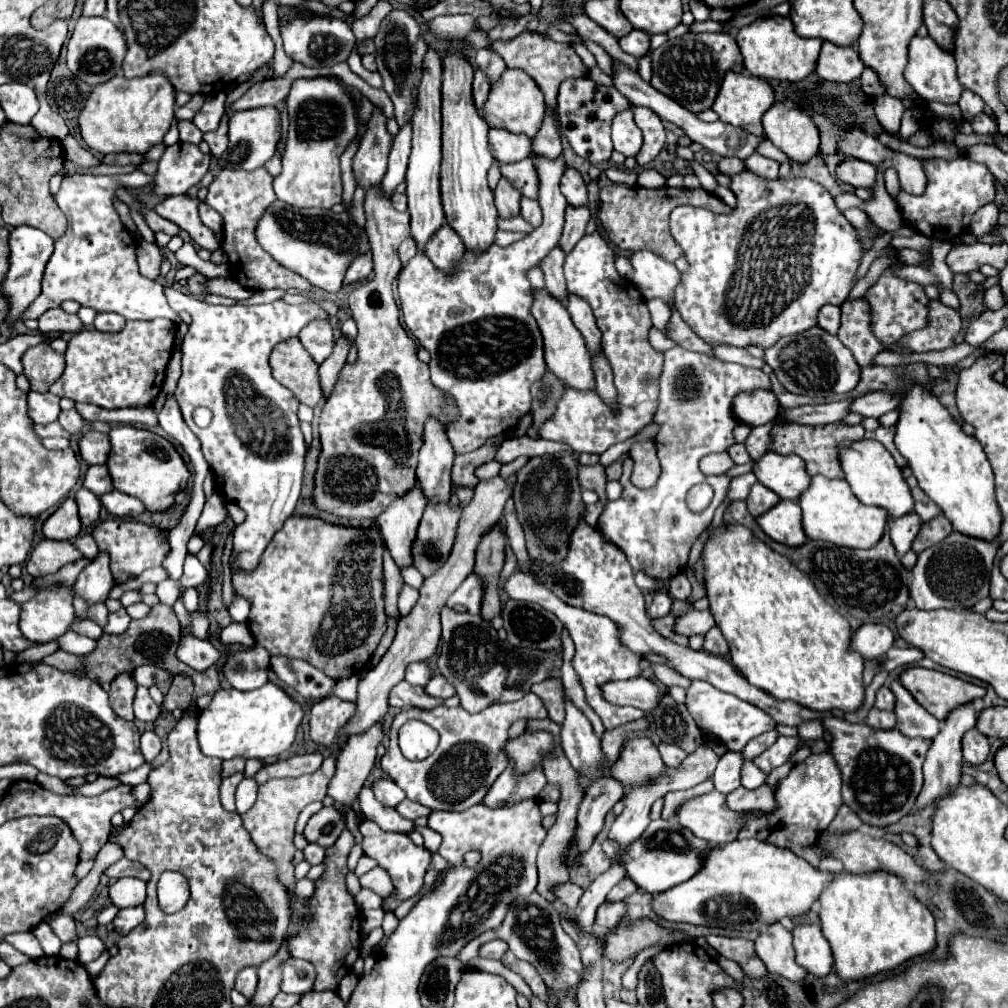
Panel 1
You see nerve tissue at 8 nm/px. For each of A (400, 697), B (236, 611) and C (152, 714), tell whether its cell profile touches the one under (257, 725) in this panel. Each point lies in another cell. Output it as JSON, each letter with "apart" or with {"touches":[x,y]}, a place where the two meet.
{"A":"apart","B":"apart","C":"apart"}

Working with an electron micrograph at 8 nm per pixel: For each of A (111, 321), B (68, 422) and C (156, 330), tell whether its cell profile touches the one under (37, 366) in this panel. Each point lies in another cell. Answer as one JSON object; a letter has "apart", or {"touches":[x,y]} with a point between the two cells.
{"A":"apart","B":"apart","C":{"touches":[61,373]}}

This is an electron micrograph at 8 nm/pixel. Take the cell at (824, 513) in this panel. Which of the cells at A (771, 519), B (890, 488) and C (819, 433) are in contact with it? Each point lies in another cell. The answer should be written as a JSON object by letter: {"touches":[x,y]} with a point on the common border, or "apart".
{"A":{"touches":[801,520]},"B":{"touches":[865,503]},"C":{"touches":[828,477]}}

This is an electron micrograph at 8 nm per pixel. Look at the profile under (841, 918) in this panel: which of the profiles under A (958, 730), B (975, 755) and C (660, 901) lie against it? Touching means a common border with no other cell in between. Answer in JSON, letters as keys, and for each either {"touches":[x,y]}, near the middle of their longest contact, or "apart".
{"A":"apart","B":"apart","C":{"touches":[824,888]}}

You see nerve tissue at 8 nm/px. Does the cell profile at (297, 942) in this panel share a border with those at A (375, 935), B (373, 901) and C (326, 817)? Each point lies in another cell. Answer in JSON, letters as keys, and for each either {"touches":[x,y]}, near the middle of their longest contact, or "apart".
{"A":{"touches":[359,947]},"B":{"touches":[356,904]},"C":{"touches":[336,838]}}

